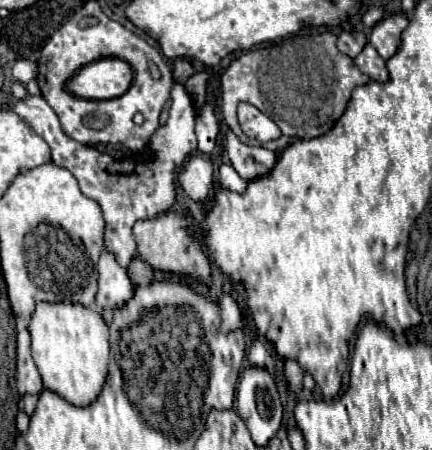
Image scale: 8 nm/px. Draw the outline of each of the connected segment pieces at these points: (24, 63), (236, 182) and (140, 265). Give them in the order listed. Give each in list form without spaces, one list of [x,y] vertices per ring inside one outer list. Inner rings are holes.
[[[16,60],[16,64],[12,68],[15,68],[14,80],[21,83],[27,84],[30,80],[37,77],[37,64],[30,62],[30,60]]]
[[[222,164],[222,166],[220,166],[220,182],[222,182],[224,188],[228,188],[228,190],[232,190],[232,192],[238,192],[238,194],[242,194],[244,188],[246,188],[246,182],[244,182],[244,180],[236,174],[236,170],[234,170],[232,166],[228,166],[228,164]]]
[[[138,256],[130,262],[130,266],[128,266],[128,274],[130,274],[130,280],[132,280],[132,284],[134,286],[142,286],[142,284],[150,284],[152,282],[152,278],[154,278],[154,268],[148,264],[148,262],[144,262],[144,260],[140,260]]]

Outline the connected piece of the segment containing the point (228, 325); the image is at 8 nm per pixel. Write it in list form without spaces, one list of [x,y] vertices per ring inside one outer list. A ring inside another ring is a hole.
[[[226,292],[220,300],[220,308],[222,308],[222,330],[224,332],[230,332],[234,328],[240,328],[240,310],[238,310],[238,304],[236,300],[232,298],[230,292]]]

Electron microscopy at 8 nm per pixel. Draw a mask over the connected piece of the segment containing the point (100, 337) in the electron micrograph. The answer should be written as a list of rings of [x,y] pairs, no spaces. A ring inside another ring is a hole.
[[[40,302],[40,304],[36,304],[36,310],[30,318],[28,332],[32,338],[32,358],[42,376],[44,388],[56,392],[58,396],[62,396],[64,400],[68,400],[74,406],[92,404],[104,386],[104,380],[108,374],[108,360],[110,360],[108,326],[102,320],[102,316],[94,308],[84,308],[82,304]]]

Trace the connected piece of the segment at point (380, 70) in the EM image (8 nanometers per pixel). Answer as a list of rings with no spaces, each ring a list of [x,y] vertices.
[[[366,44],[366,48],[354,58],[354,62],[360,68],[360,72],[368,74],[372,80],[378,80],[378,82],[386,82],[388,80],[386,62],[384,62],[384,58],[378,56],[378,52],[370,44]]]

